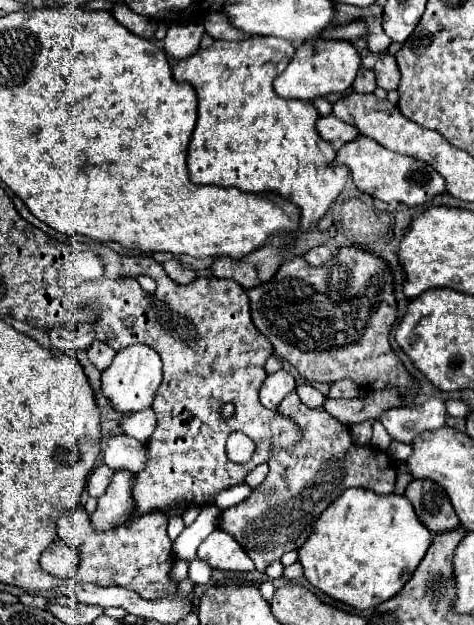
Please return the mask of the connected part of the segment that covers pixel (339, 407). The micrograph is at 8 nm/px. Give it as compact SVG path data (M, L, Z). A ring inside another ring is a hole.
M385 390L377 394L369 394L365 398L353 398L353 400L335 400L327 398L323 408L343 424L351 426L363 420L377 420L381 412L393 406L401 406L403 396L397 390Z

